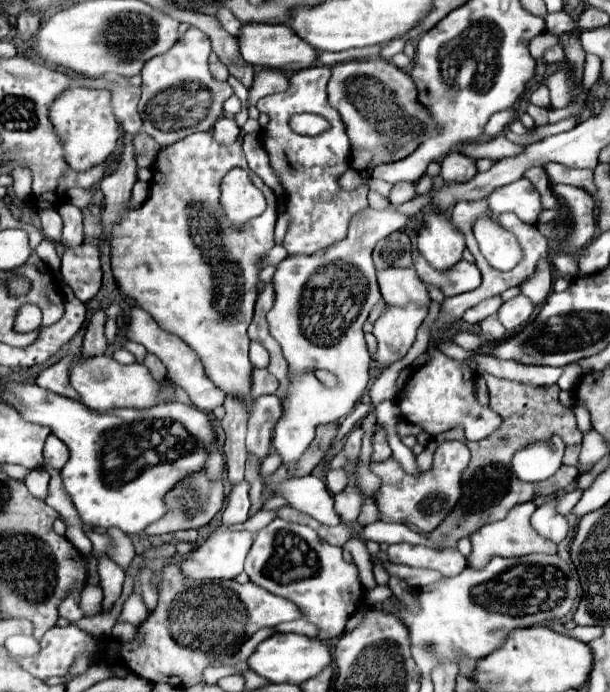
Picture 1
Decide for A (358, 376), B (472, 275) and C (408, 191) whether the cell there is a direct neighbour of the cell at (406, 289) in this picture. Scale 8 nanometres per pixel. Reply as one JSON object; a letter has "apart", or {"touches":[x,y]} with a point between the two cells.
{"A":{"touches":[378,286]},"B":{"touches":[418,275]},"C":"apart"}

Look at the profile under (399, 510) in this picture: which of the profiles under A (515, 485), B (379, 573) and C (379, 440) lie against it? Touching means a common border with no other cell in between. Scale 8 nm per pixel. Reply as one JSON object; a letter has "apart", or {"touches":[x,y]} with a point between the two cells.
{"A":{"touches":[461,489]},"B":"apart","C":{"touches":[381,461]}}

